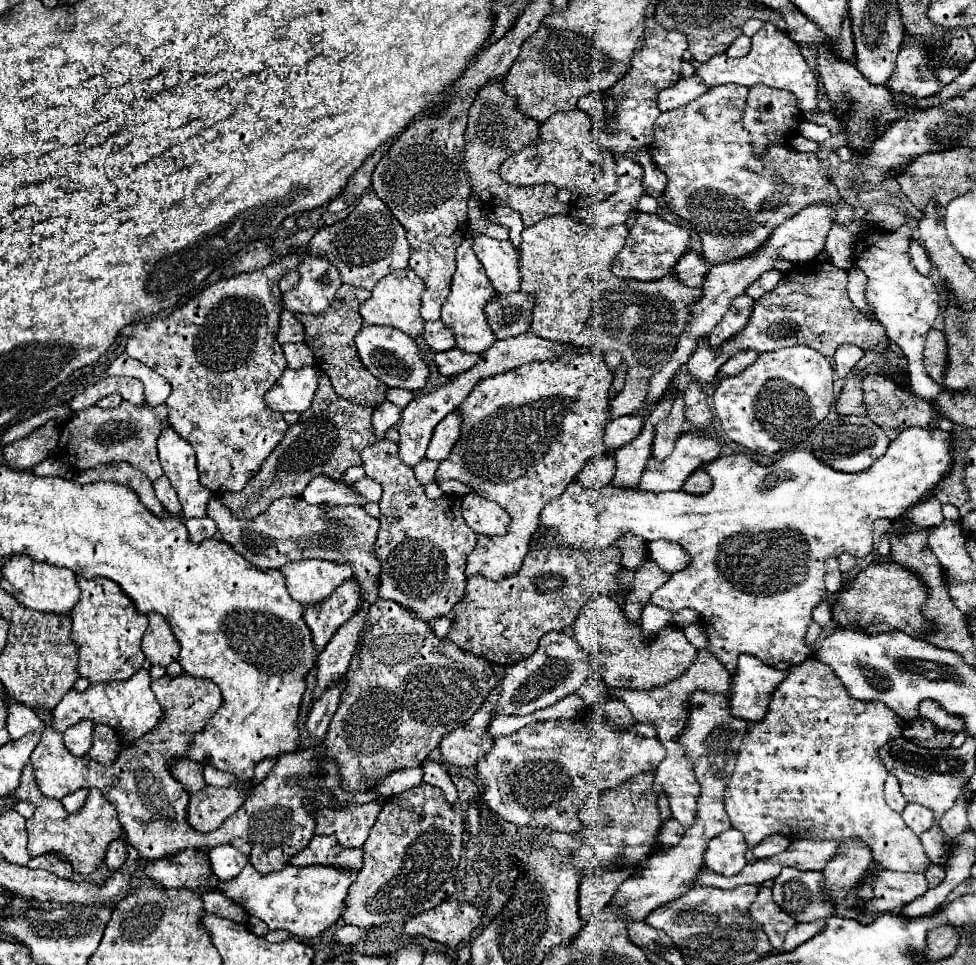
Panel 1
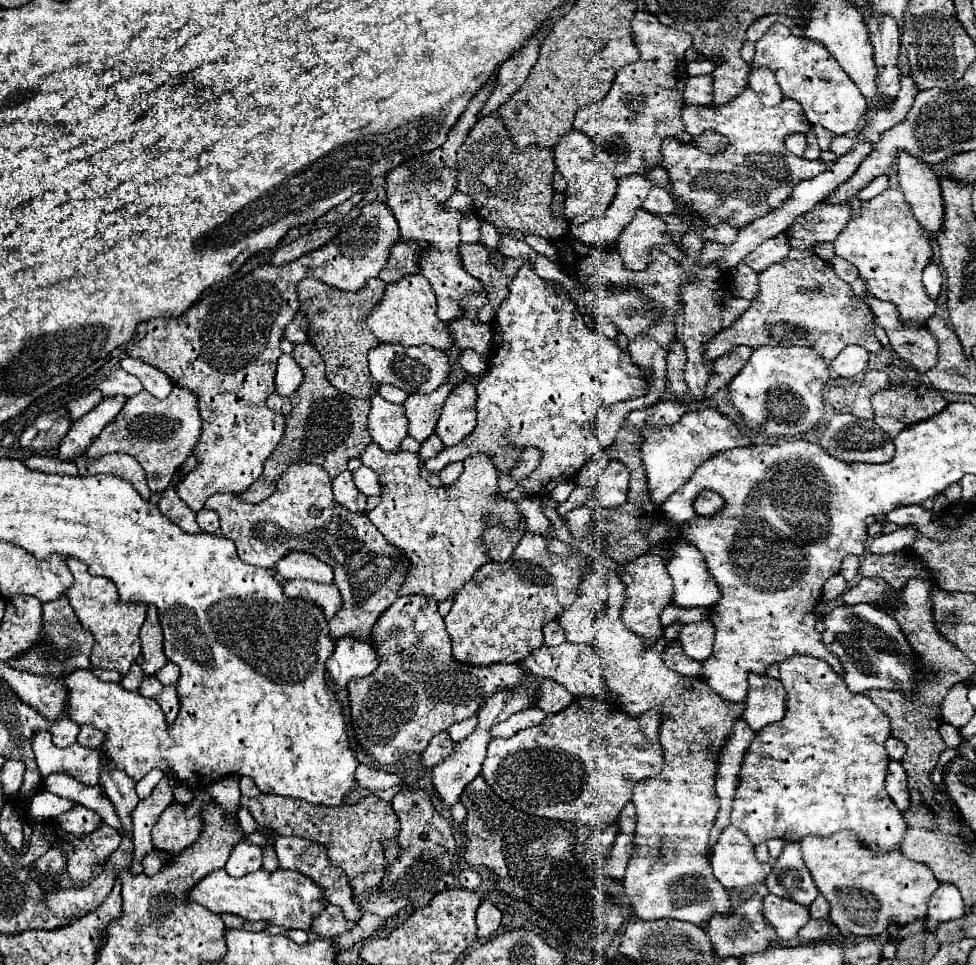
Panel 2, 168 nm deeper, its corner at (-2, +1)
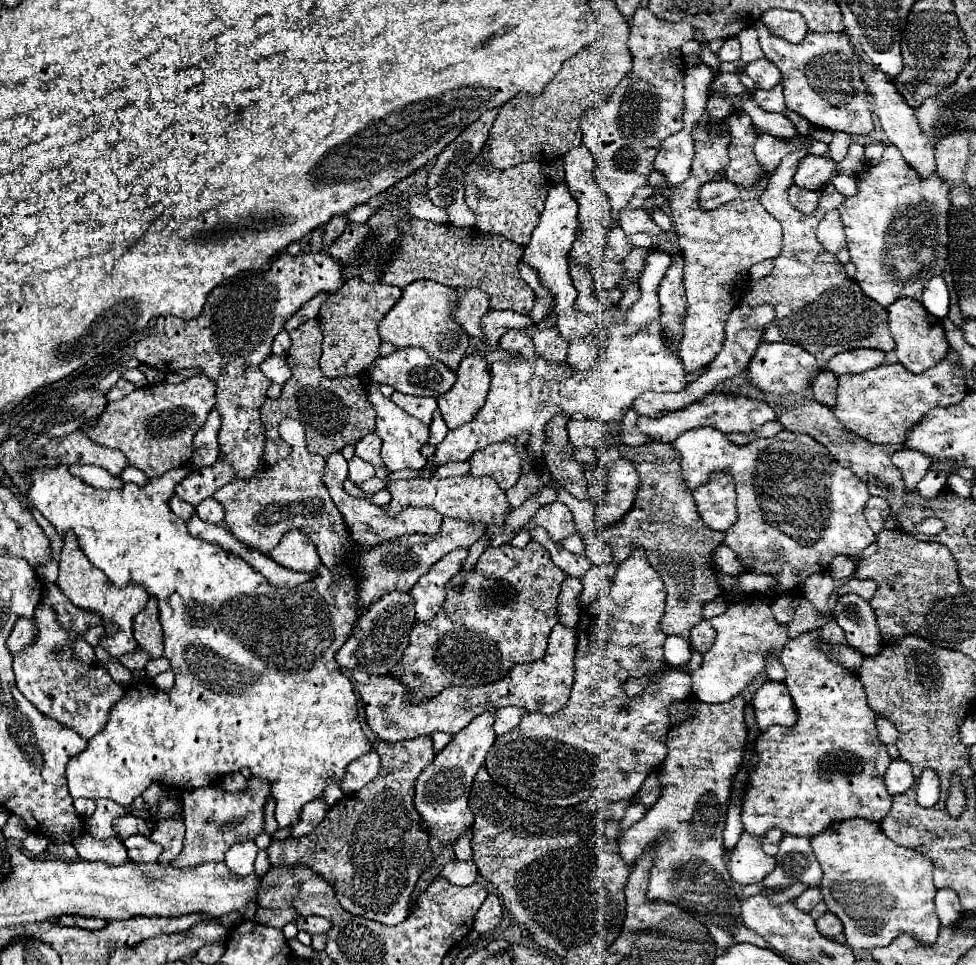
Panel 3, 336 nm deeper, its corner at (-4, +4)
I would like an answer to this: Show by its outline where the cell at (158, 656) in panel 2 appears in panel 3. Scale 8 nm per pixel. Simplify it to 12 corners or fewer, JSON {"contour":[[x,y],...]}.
{"contour":[[158,601],[132,619],[138,645],[152,657],[162,657],[162,625]]}

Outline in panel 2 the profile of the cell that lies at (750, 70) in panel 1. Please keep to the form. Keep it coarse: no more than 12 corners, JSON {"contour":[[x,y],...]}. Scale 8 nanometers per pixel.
{"contour":[[772,24],[750,66],[770,68],[808,122],[852,132],[866,98],[822,44]]}

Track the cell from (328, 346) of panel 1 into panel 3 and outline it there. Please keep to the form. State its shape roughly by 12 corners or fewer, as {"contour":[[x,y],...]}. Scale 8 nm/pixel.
{"contour":[[352,277],[318,313],[334,379],[378,359],[378,323],[400,287]]}

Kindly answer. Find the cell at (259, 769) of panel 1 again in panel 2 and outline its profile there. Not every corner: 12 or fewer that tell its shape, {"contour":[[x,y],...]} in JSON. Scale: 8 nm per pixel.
{"contour":[[240,777],[242,795],[257,797],[260,790],[250,777]]}

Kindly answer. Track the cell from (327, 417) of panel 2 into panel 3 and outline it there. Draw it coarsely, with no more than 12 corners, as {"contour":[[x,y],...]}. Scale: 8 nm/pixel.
{"contour":[[316,319],[290,333],[292,377],[262,405],[264,461],[290,453],[302,421],[324,459],[374,433],[370,375],[324,377]]}

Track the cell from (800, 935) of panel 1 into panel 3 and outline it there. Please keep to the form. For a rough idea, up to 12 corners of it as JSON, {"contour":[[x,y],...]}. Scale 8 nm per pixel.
{"contour":[[826,911],[816,927],[824,937],[840,935],[842,921]]}

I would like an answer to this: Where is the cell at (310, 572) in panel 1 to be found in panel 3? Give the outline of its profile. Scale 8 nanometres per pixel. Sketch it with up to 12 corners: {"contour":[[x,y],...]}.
{"contour":[[292,529],[270,557],[292,571],[320,565],[316,545]]}

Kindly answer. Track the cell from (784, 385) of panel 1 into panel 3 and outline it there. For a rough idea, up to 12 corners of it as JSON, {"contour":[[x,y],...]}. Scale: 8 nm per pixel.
{"contour":[[762,341],[752,385],[774,397],[802,393],[818,375],[798,345]]}

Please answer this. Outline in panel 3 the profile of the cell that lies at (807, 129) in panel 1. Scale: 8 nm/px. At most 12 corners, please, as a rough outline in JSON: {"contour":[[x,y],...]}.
{"contour":[[760,133],[754,153],[768,175],[776,171],[780,159],[796,150],[798,138],[778,141]]}

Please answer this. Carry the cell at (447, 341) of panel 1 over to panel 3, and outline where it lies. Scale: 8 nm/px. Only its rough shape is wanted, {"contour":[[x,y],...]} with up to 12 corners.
{"contour":[[492,311],[482,319],[482,341],[496,345],[510,329],[532,325],[528,315]]}

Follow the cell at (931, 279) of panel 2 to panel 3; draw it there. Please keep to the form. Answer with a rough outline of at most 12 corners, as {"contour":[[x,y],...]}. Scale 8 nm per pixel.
{"contour":[[934,277],[924,289],[922,305],[946,319],[950,295],[944,279]]}

